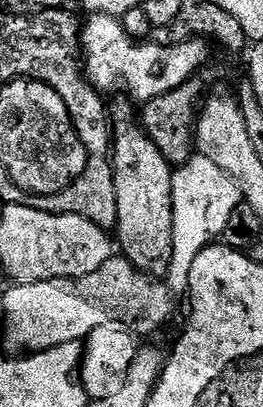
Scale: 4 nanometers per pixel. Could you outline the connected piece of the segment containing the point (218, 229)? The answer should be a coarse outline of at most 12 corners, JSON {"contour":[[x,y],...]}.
{"contour":[[205,155],[172,173],[174,257],[166,286],[188,294],[202,249],[242,202]]}

